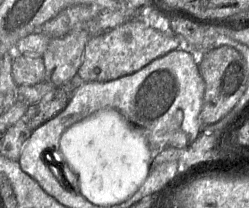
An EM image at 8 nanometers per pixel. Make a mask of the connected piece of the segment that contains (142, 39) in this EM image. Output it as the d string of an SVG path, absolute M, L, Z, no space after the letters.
M127 20L119 26L96 34L86 44L78 75L85 81L106 82L132 74L153 60L180 47L180 38L164 34L143 21Z

